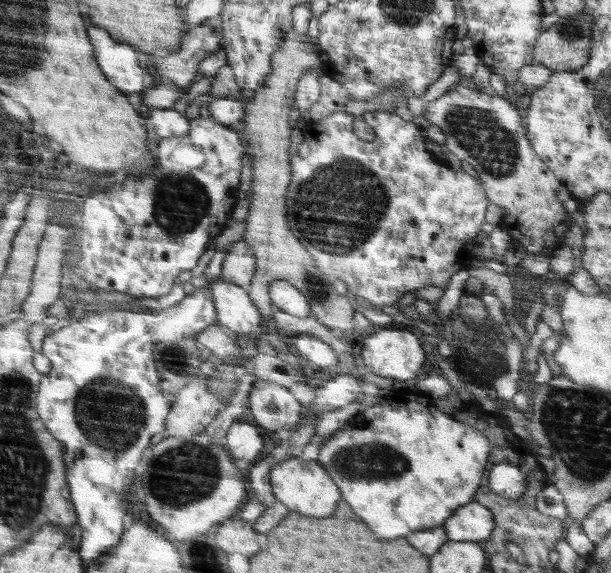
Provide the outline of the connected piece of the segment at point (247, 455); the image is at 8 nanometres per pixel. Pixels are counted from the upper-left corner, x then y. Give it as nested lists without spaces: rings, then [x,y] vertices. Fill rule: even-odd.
[[[236,423],[231,425],[226,435],[228,451],[233,452],[238,461],[249,465],[261,457],[263,451],[262,435],[250,423]]]

